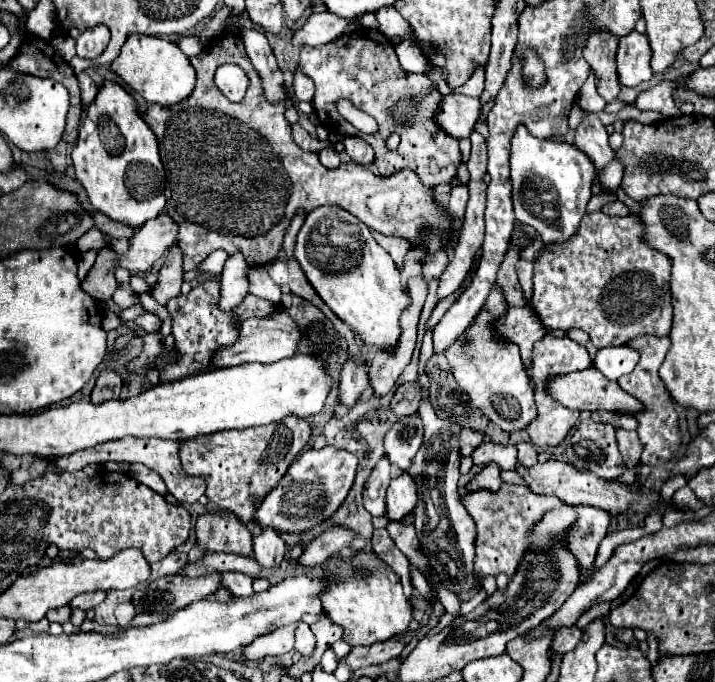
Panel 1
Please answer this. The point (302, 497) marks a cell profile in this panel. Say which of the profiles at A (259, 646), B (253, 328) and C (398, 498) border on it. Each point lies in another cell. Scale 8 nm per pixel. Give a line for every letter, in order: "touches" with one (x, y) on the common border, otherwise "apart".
A: apart
B: apart
C: apart

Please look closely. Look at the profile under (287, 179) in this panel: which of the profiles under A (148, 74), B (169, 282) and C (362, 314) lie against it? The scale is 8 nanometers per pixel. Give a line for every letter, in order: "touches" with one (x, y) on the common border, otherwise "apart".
A: touches (186, 96)
B: touches (181, 257)
C: touches (346, 211)

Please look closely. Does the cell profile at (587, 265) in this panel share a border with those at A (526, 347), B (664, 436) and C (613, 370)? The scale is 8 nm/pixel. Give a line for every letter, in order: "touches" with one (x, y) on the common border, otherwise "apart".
A: touches (537, 317)
B: touches (647, 335)
C: touches (612, 346)

